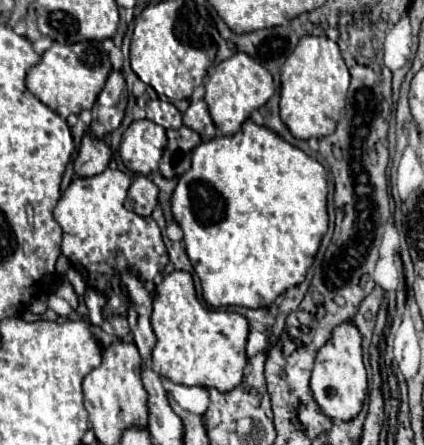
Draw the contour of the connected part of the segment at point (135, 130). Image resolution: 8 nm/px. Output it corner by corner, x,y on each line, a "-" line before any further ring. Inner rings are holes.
149,119
133,121
123,133
119,155
125,167
139,175
155,173
167,145
165,129

